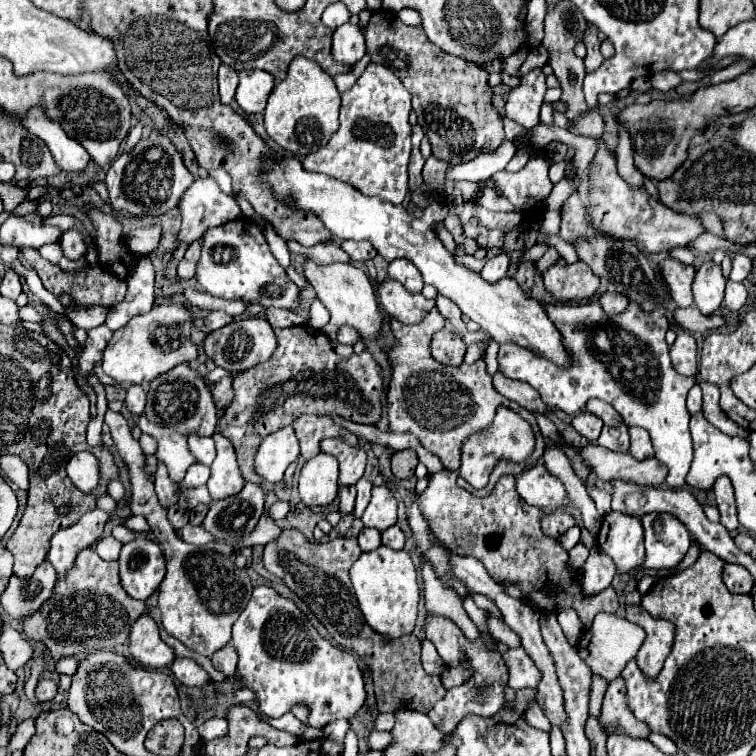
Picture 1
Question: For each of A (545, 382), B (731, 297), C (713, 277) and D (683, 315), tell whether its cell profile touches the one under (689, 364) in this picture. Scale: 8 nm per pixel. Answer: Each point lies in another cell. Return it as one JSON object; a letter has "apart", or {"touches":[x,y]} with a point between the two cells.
{"A":{"touches":[675,367]},"B":"apart","C":"apart","D":{"touches":[686,331]}}

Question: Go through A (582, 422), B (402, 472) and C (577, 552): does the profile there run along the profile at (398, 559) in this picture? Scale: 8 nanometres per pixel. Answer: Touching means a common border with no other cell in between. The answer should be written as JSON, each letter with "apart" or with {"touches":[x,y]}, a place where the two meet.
{"A":"apart","B":"apart","C":"apart"}

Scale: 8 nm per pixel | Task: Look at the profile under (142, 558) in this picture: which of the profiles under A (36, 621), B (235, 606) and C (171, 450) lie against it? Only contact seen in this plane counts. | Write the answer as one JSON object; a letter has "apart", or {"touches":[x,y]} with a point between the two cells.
{"A":{"touches":[123,587]},"B":{"touches":[164,559]},"C":"apart"}

